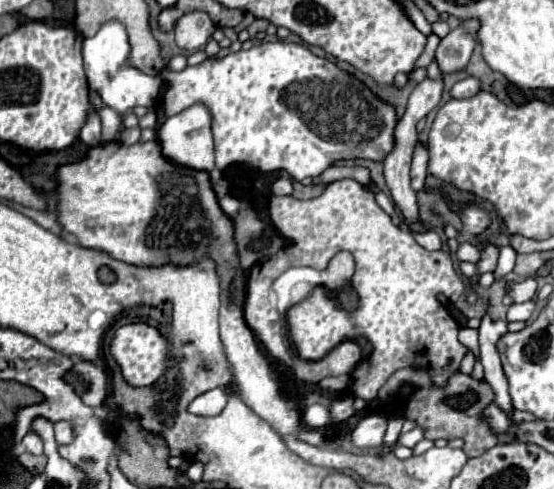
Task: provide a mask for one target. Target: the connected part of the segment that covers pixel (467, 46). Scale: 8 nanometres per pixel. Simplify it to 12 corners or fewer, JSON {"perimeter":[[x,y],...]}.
{"perimeter":[[477,19],[461,25],[437,47],[443,73],[465,69],[477,45]]}

